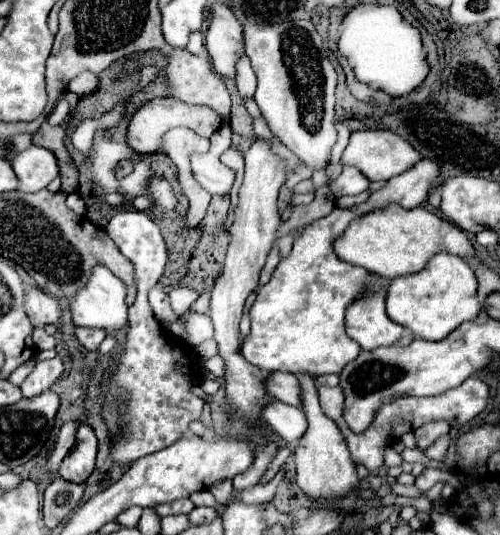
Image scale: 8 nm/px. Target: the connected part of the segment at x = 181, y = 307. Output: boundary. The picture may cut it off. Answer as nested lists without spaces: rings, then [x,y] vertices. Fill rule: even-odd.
[[[186,285],[174,287],[174,289],[170,291],[171,307],[173,311],[180,316],[188,311],[188,305],[192,305],[198,297],[200,297],[200,293],[196,293],[194,289],[190,289],[190,287],[186,287]],[[174,291],[176,291],[176,293],[174,293]],[[184,291],[188,291],[188,293],[190,293],[190,297],[186,297],[186,299],[184,299]]]

